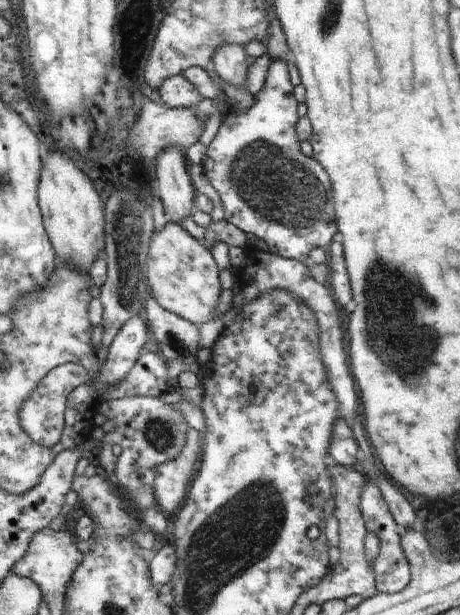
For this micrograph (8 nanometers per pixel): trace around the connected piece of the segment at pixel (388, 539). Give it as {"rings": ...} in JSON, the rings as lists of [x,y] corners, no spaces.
{"rings":[[[369,479],[362,487],[360,508],[366,528],[369,532],[373,532],[373,535],[376,535],[377,539],[380,541],[378,556],[375,558],[372,565],[375,579],[377,580],[378,592],[394,594],[395,592],[405,589],[405,586],[410,582],[410,567],[405,552],[401,547],[402,531],[390,514],[380,489]]]}

